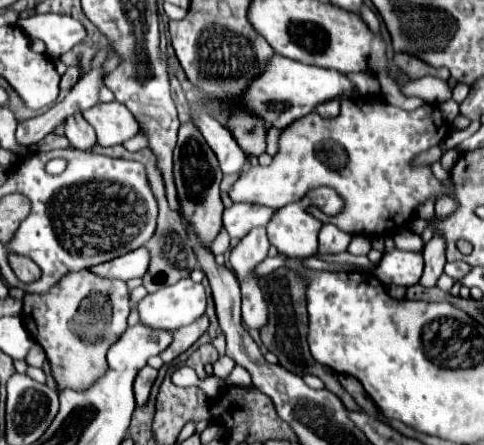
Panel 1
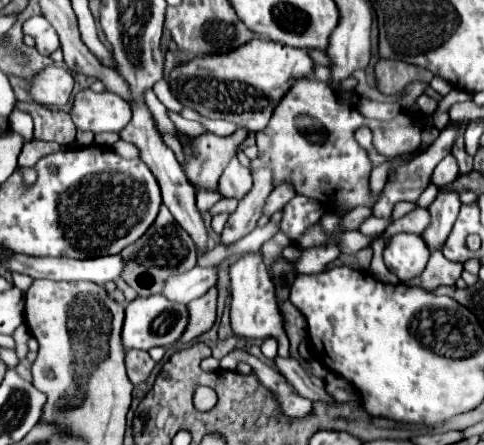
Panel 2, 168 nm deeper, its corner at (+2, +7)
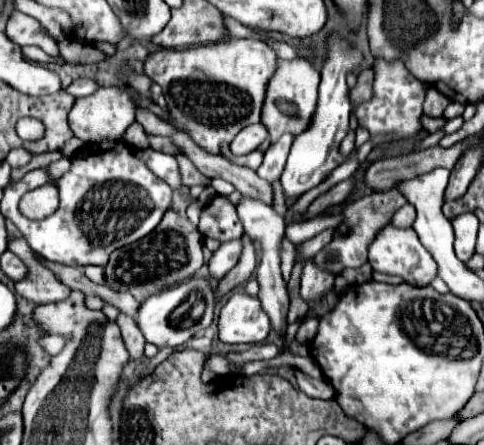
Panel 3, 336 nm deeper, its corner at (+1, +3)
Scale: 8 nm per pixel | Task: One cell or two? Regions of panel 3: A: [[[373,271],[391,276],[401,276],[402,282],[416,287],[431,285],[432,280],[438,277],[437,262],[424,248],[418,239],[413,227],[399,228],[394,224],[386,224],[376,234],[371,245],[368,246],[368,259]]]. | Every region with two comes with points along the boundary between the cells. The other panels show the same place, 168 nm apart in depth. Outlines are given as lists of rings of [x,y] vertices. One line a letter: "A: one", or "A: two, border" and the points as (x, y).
A: one

